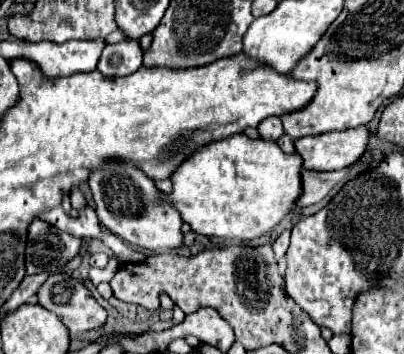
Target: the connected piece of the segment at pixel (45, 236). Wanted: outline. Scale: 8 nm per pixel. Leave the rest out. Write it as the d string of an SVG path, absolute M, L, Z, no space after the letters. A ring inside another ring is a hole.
M40 219L28 225L28 243L26 243L26 275L36 275L44 271L56 271L68 265L82 247L82 239L64 233Z

